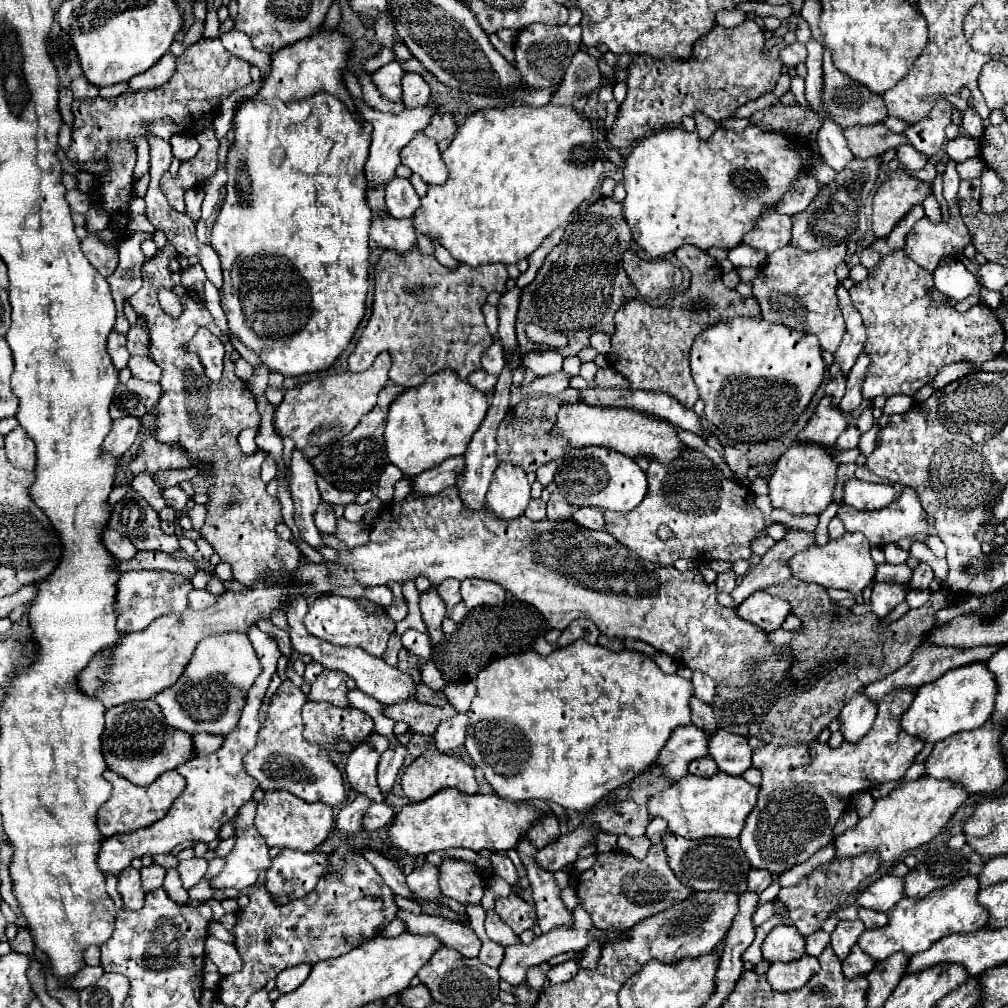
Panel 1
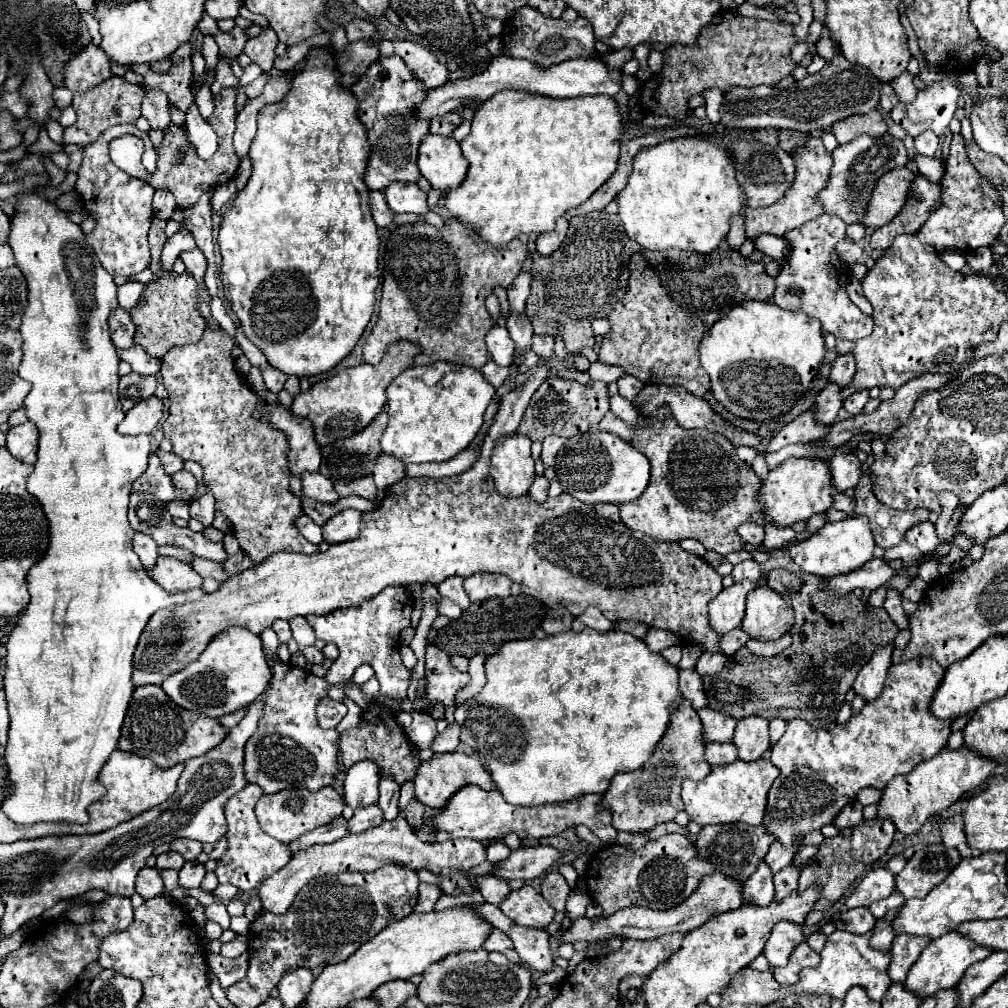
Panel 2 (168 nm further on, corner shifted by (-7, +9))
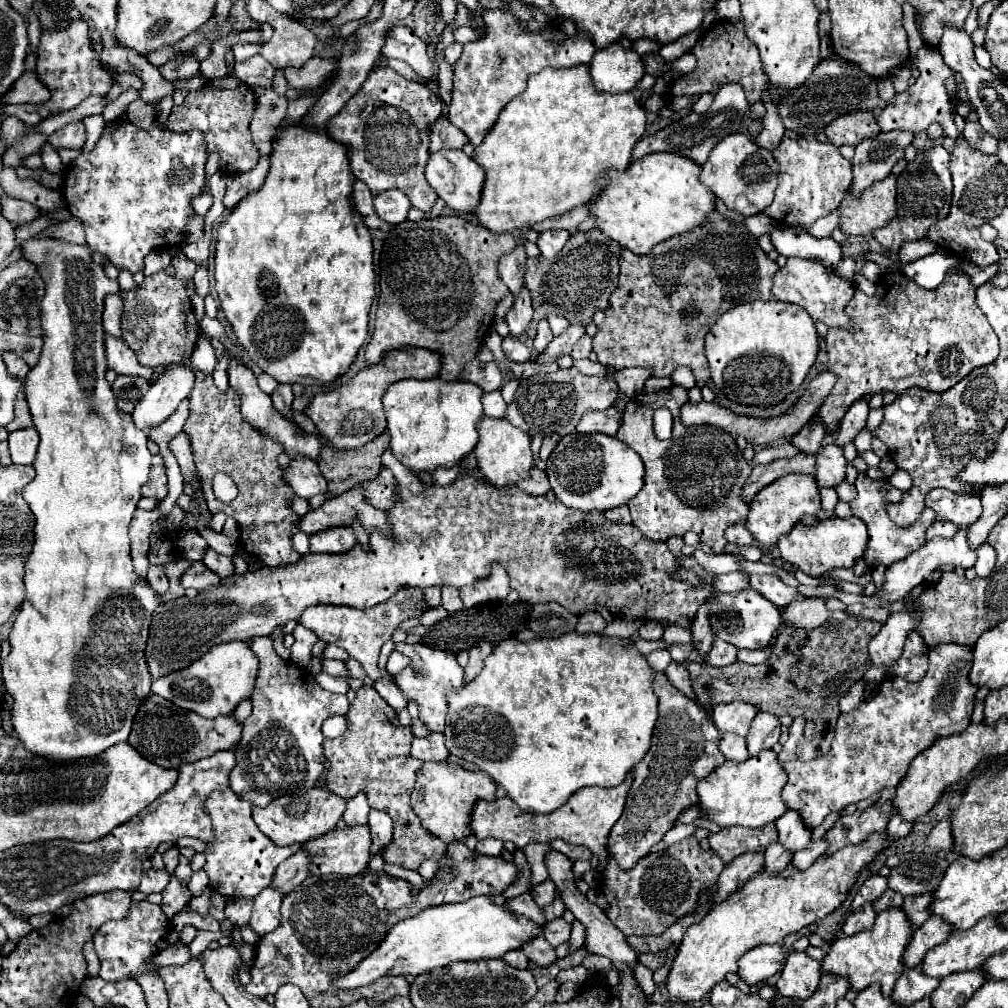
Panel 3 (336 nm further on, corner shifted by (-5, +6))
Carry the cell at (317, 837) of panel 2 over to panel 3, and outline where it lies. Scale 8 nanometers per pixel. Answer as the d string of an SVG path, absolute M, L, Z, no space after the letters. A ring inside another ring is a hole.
M302 845L298 853L294 853L276 869L272 887L280 889L282 893L290 893L298 883L302 883L308 877L308 869L310 869L310 853Z

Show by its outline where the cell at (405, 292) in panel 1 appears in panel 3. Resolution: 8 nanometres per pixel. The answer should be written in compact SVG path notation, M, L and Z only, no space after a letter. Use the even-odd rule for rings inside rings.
M456 215L394 225L382 249L380 301L376 327L366 345L366 363L378 365L384 351L400 345L424 347L442 357L442 379L460 379L494 321L496 305L508 295L498 275L498 259L514 247L512 233L492 235L482 225Z

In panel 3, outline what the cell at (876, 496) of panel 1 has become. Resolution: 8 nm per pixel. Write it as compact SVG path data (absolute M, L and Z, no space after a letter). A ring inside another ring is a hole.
M824 445L818 451L818 471L816 471L816 483L818 487L836 487L846 479L846 467L848 461L844 459L844 453L836 445Z

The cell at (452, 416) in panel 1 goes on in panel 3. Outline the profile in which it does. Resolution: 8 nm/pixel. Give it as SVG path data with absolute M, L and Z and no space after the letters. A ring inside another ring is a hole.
M424 379L424 381L396 381L392 383L384 397L384 413L390 433L390 449L396 459L400 459L412 471L434 471L436 467L454 467L464 455L468 455L478 443L478 423L482 419L482 399L484 391L470 381L444 381Z

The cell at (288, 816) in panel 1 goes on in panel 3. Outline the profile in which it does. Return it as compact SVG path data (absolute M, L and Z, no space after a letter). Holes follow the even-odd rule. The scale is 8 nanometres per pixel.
M314 787L302 795L284 795L268 803L266 807L252 807L252 817L258 825L258 829L272 839L278 845L294 845L294 843L304 843L310 839L316 839L336 827L340 821L346 801L326 787Z

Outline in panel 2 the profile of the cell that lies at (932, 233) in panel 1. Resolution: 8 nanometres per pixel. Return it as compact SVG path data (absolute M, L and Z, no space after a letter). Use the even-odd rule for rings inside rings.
M956 132L952 138L950 156L946 160L946 174L942 182L944 182L942 206L936 212L932 212L932 216L916 236L934 250L952 248L952 250L970 252L982 246L992 246L994 240L998 238L1000 228L1006 224L1000 194L994 188L994 184L990 184L984 176L980 176L978 170L970 164L964 152L964 138L960 132Z

